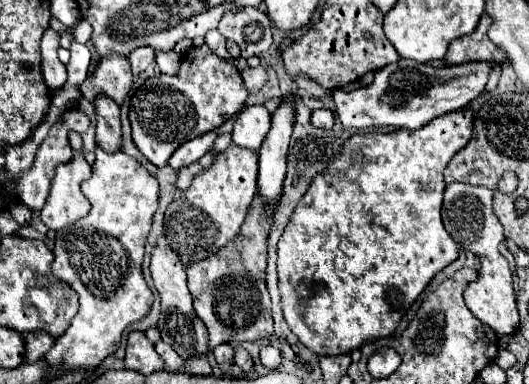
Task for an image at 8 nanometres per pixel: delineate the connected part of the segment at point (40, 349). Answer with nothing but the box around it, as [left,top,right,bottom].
[25,330,55,362]

